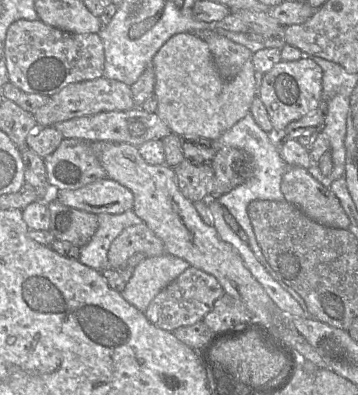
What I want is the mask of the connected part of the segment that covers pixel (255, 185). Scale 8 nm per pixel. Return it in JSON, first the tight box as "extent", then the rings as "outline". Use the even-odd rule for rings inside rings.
{"extent":[215,113,311,318],"outline":[[[249,113],[240,121],[238,121],[229,130],[223,133],[215,141],[216,149],[223,147],[238,148],[250,154],[254,160],[254,175],[247,182],[237,186],[230,192],[222,195],[217,199],[218,203],[228,209],[228,211],[235,217],[239,225],[246,232],[249,240],[249,246],[255,254],[257,260],[264,266],[267,273],[283,288],[285,289],[301,306],[305,313],[305,317],[311,318],[304,299],[289,285],[284,283],[271,265],[264,257],[261,248],[256,240],[249,216],[248,205],[255,200],[269,200],[269,201],[284,201],[284,195],[281,192],[282,177],[287,169],[287,164],[281,158],[278,148],[272,144],[267,132],[263,131],[255,122],[253,116]]]}

